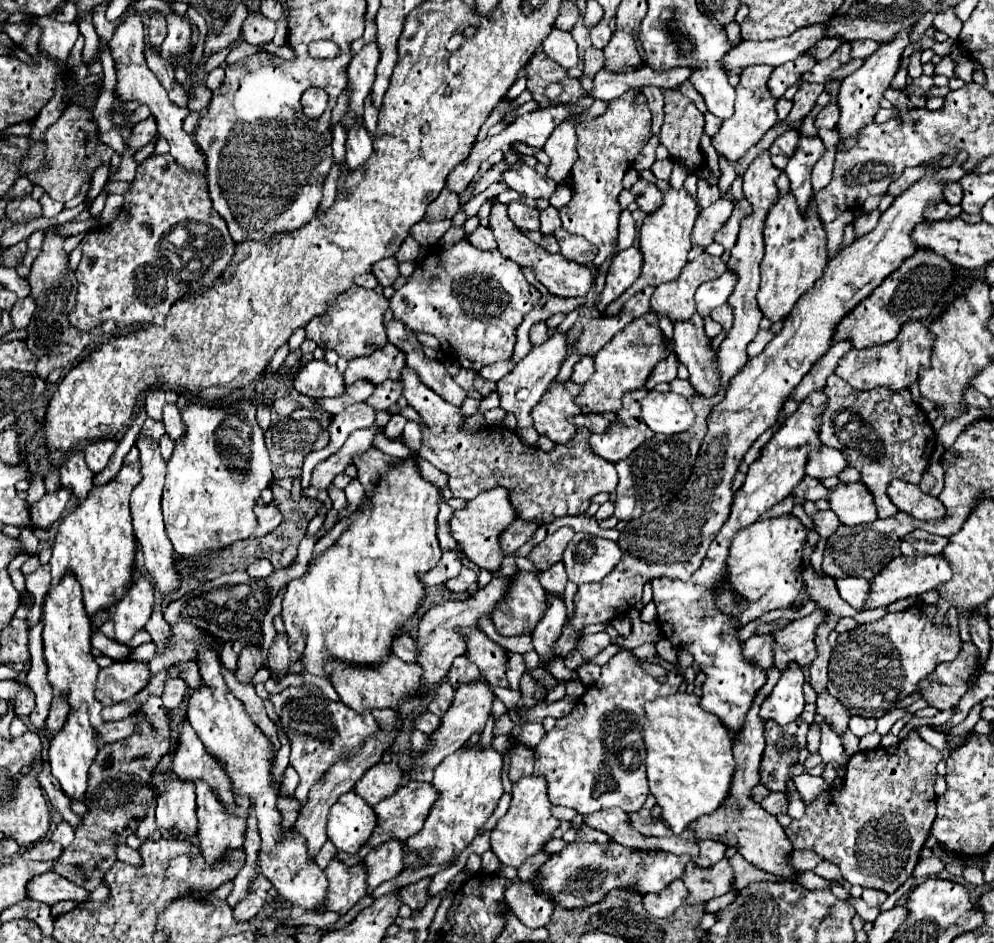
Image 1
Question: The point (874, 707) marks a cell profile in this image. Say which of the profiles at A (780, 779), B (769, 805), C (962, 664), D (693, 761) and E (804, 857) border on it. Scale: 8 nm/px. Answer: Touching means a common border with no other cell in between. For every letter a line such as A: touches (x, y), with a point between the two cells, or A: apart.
A: apart
B: apart
C: touches (937, 665)
D: apart
E: apart

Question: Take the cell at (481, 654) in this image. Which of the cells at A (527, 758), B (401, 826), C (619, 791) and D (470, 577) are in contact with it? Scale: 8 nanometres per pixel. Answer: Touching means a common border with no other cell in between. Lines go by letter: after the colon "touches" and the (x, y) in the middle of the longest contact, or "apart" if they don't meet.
A: apart
B: apart
C: apart
D: apart

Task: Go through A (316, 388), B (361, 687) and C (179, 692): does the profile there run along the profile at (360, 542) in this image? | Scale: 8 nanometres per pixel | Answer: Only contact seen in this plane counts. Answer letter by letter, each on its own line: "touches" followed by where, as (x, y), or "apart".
A: apart
B: touches (362, 666)
C: apart

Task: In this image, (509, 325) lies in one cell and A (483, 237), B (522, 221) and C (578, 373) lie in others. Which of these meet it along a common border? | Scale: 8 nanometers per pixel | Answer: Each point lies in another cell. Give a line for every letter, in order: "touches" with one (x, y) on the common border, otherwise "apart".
A: touches (479, 248)
B: apart
C: apart

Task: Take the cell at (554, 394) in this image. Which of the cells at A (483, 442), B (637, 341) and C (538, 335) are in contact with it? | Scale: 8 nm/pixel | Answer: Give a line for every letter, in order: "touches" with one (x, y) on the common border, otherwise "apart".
A: touches (570, 439)
B: touches (575, 398)
C: apart

